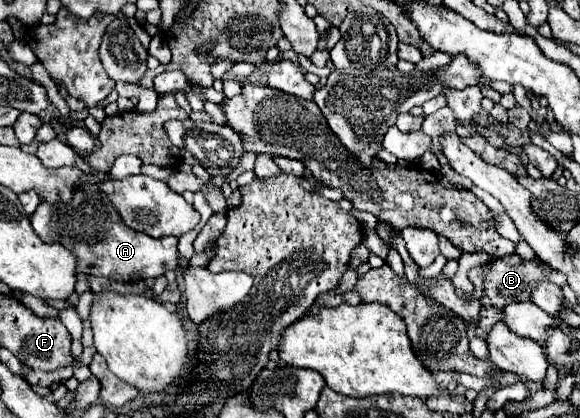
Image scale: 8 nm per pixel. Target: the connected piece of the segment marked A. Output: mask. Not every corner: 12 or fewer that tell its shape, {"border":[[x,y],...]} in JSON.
{"border":[[92,178],[30,216],[78,274],[136,282],[178,268],[178,238],[124,224]]}

